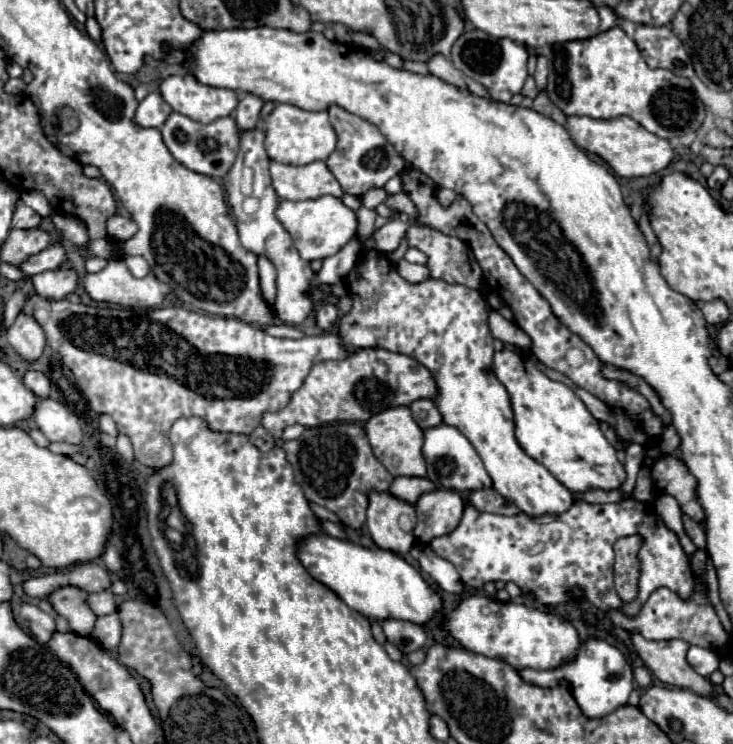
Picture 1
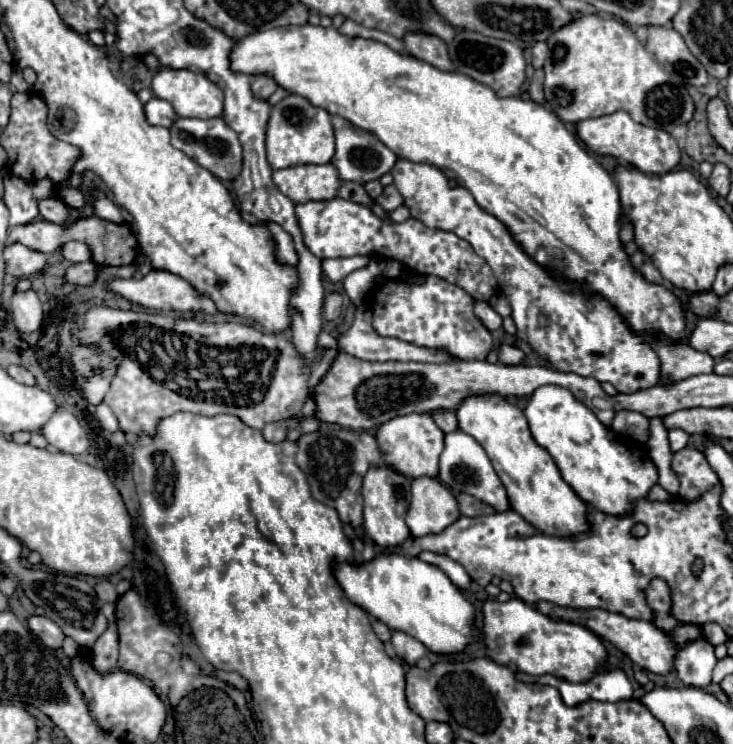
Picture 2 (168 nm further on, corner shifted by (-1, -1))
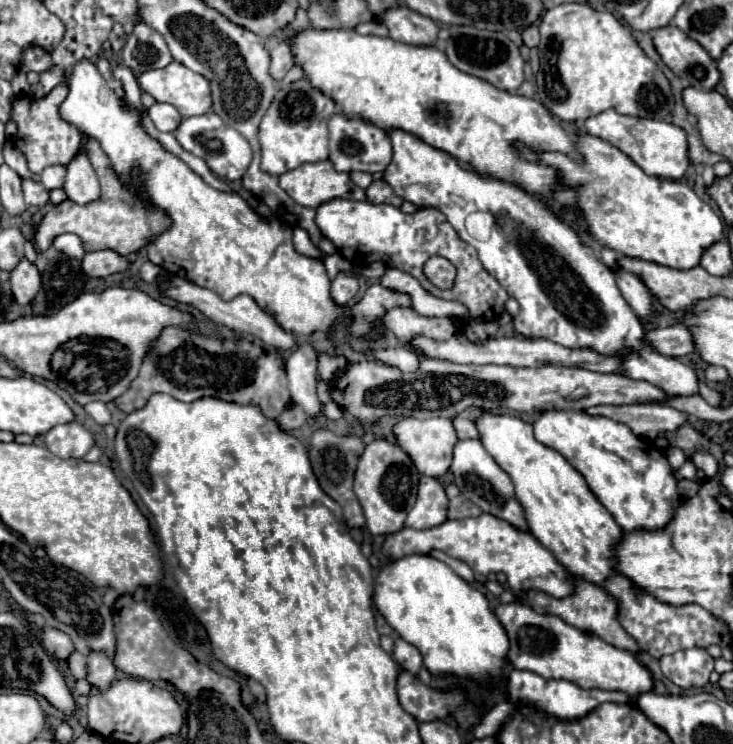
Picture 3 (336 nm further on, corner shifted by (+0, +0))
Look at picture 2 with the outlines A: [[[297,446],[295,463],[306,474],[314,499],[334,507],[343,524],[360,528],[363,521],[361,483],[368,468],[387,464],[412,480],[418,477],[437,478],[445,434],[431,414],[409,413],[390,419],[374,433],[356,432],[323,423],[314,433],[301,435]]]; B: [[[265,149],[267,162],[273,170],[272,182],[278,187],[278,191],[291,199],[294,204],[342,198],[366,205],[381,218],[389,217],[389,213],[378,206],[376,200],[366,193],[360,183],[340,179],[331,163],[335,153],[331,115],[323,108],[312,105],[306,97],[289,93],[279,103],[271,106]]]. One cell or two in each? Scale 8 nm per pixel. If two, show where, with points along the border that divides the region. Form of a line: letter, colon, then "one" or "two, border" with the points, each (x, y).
A: two, border (374, 433), (373, 435), (383, 463)
B: two, border (330, 162), (298, 164), (278, 168), (273, 171)

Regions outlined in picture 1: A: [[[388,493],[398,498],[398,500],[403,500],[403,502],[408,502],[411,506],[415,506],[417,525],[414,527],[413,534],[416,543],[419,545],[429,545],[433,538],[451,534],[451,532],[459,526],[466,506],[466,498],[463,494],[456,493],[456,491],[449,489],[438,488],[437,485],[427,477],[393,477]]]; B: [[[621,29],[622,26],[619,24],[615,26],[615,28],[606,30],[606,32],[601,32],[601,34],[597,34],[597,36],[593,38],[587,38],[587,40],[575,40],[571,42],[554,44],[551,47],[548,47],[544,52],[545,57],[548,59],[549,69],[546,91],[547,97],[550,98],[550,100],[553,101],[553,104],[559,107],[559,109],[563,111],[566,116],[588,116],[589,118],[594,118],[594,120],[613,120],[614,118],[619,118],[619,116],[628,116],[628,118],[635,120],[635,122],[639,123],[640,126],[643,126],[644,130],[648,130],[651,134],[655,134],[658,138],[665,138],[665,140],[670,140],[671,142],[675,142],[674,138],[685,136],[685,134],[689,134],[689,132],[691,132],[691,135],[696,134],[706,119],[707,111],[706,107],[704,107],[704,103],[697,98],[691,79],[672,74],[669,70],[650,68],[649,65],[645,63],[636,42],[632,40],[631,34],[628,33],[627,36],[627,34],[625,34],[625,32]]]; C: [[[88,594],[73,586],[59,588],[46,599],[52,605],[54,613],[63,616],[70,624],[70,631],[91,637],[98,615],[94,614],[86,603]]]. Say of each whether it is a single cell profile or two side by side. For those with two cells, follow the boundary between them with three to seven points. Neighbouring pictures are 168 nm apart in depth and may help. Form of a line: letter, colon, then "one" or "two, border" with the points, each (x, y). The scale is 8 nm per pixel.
A: two, border (438, 488), (433, 492), (425, 493), (415, 505)
B: one
C: one

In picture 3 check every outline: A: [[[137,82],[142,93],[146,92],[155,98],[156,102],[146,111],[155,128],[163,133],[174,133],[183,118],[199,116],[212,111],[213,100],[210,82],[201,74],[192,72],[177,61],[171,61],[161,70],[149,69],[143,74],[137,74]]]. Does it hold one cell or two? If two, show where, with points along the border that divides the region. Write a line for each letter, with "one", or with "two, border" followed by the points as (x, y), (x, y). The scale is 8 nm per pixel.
A: two, border (156, 102), (164, 101), (170, 103), (183, 117)

